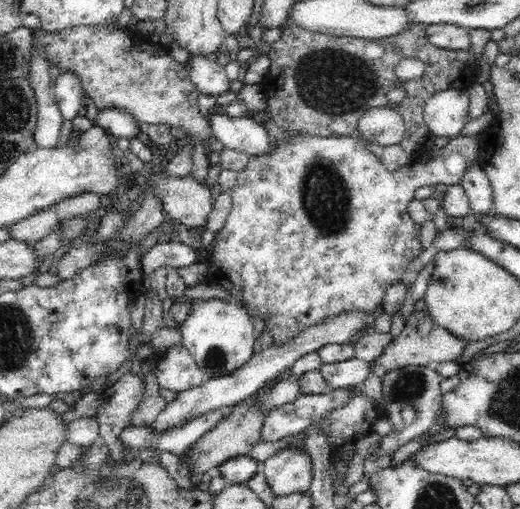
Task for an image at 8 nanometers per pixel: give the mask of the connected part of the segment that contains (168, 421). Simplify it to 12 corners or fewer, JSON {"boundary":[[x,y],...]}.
{"boundary":[[344,312],[272,342],[240,370],[179,393],[159,434],[233,407],[278,379],[301,356],[348,344],[378,312]]}

